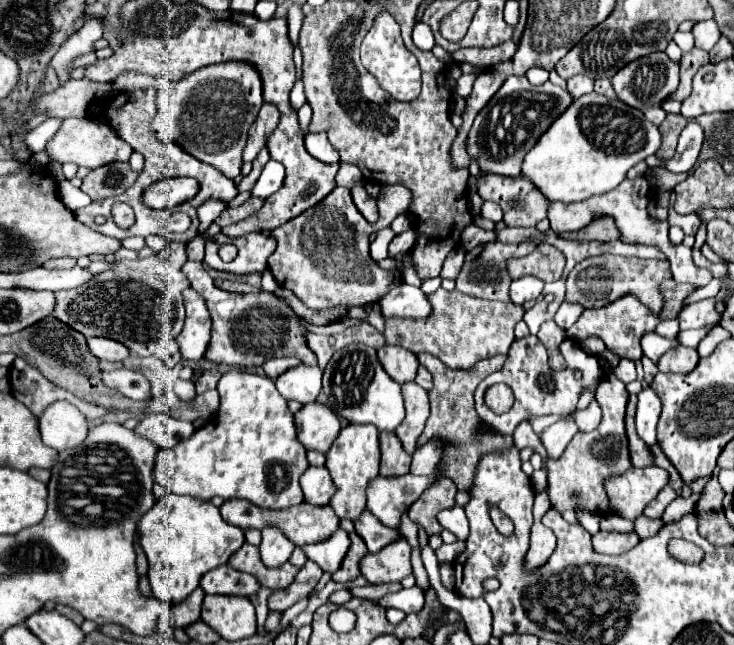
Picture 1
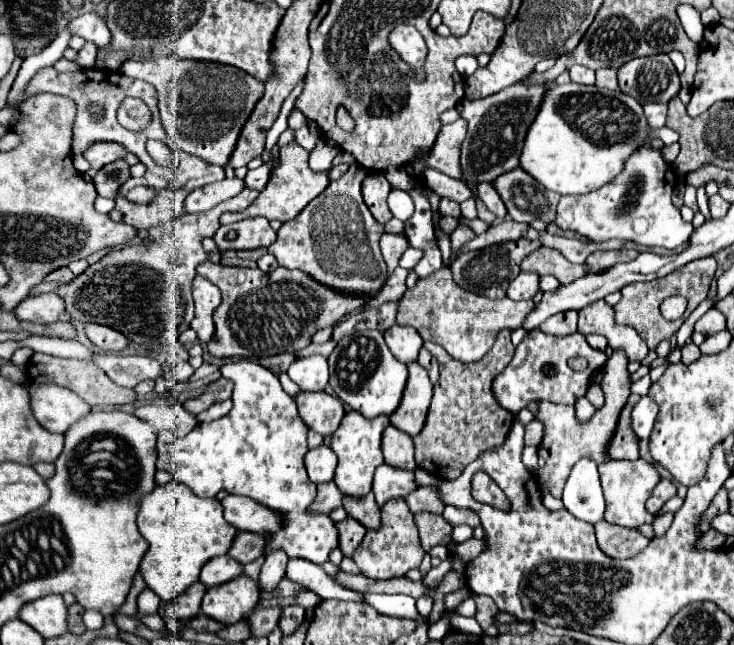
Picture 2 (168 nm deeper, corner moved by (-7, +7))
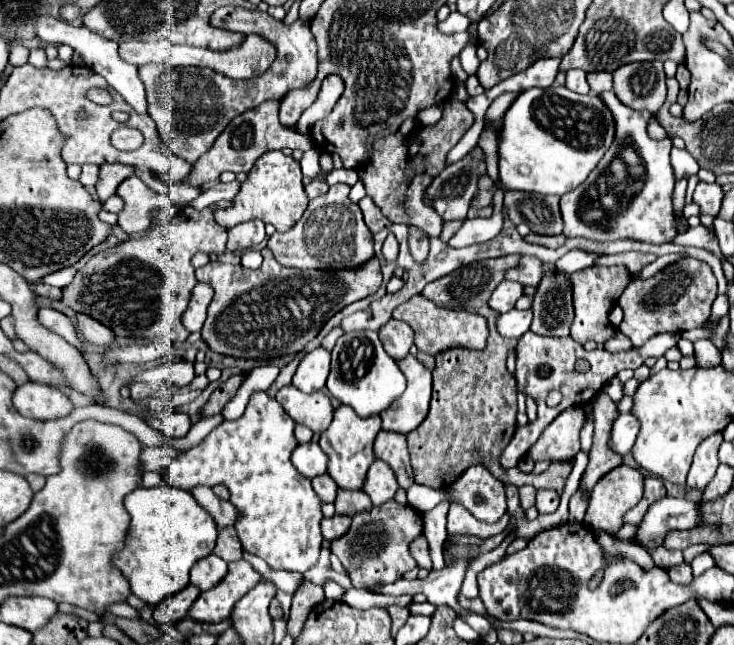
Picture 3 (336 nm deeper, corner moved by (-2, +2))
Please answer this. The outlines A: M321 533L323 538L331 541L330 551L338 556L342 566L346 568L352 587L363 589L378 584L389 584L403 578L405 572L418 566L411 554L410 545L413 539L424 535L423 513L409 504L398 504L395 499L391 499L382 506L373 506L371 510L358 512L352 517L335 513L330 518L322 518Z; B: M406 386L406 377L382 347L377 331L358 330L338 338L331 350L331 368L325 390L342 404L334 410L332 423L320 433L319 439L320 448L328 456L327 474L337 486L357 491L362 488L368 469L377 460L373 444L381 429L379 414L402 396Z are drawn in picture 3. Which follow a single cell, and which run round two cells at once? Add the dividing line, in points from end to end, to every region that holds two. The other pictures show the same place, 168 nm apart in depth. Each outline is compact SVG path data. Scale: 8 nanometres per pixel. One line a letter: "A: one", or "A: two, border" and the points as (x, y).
A: two, border (351, 517), (348, 529), (331, 541)
B: two, border (342, 404), (349, 405), (362, 417), (373, 413), (378, 414)

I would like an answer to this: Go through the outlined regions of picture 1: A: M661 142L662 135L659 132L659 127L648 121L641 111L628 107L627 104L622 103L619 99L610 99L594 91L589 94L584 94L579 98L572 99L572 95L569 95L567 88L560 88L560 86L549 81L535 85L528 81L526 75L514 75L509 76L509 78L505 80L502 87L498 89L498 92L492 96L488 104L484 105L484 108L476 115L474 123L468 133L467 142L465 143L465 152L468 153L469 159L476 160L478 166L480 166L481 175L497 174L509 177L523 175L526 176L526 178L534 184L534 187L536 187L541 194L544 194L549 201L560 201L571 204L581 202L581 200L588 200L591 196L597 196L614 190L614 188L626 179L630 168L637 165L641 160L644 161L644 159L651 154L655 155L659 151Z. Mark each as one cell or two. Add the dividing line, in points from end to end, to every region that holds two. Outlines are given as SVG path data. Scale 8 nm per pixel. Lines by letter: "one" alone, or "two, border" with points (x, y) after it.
A: two, border (573, 99), (525, 154), (520, 165), (521, 174)

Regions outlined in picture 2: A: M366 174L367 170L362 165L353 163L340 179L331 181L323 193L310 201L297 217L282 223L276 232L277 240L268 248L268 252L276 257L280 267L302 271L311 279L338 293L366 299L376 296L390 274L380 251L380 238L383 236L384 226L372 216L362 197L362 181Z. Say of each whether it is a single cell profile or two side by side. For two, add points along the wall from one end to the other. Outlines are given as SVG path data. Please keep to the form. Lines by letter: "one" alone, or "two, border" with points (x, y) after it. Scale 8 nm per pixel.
A: one

